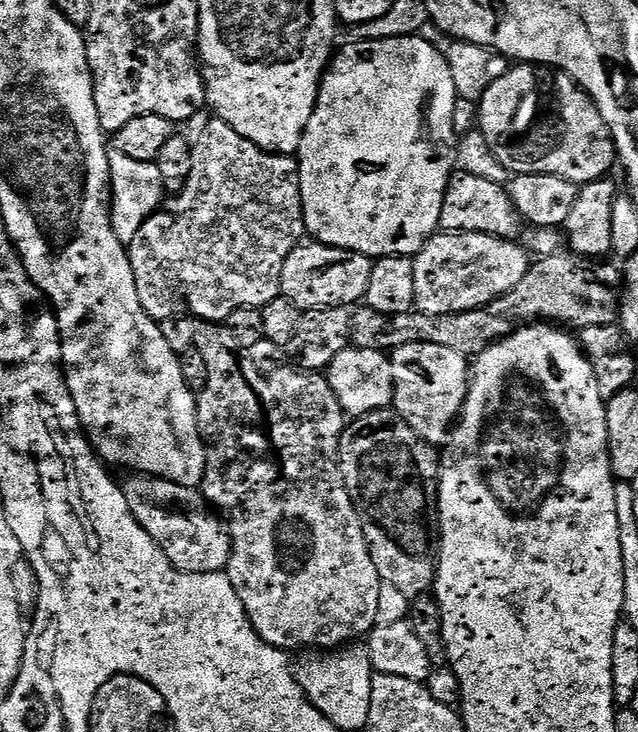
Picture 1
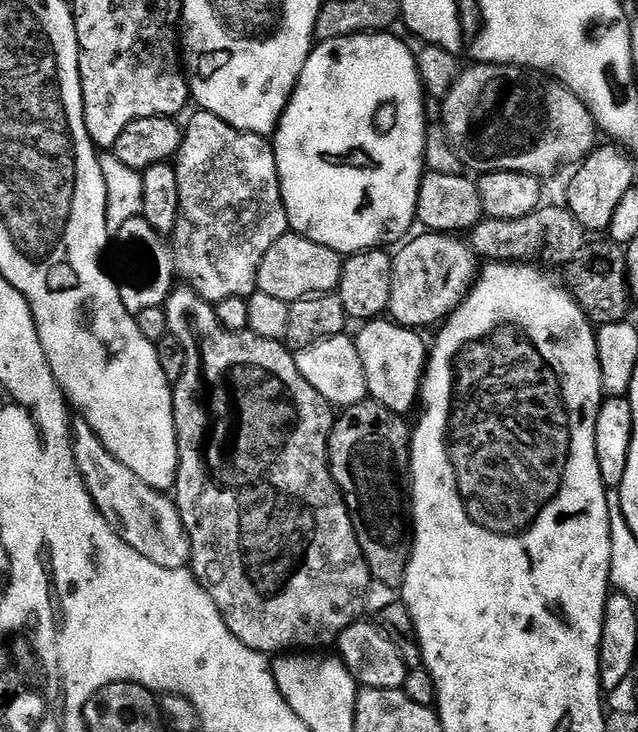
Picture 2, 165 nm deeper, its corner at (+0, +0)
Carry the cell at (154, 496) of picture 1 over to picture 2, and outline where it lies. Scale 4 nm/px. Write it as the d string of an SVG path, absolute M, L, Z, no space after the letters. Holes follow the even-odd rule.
M83 418L73 419L71 425L72 449L76 465L80 471L80 477L86 482L86 490L96 509L108 520L114 521L121 538L134 550L138 550L138 554L142 554L142 558L150 558L150 562L154 562L154 566L185 567L191 561L192 547L188 541L186 530L182 526L182 518L176 509L175 499L171 495L159 492L157 488L146 486L142 482L142 478L138 478L138 474L134 474L134 470L130 470L130 466L118 462L118 458L114 458L114 454L110 454L110 450L106 450L106 446L98 438L98 434Z

